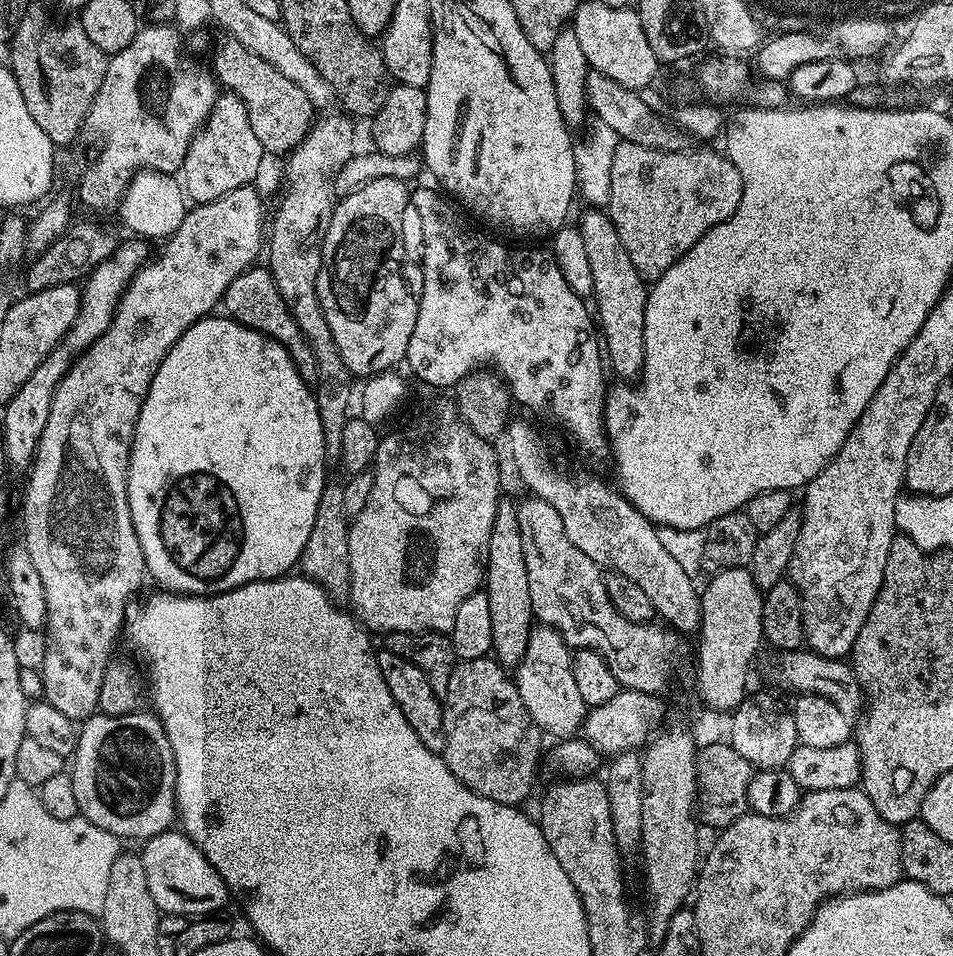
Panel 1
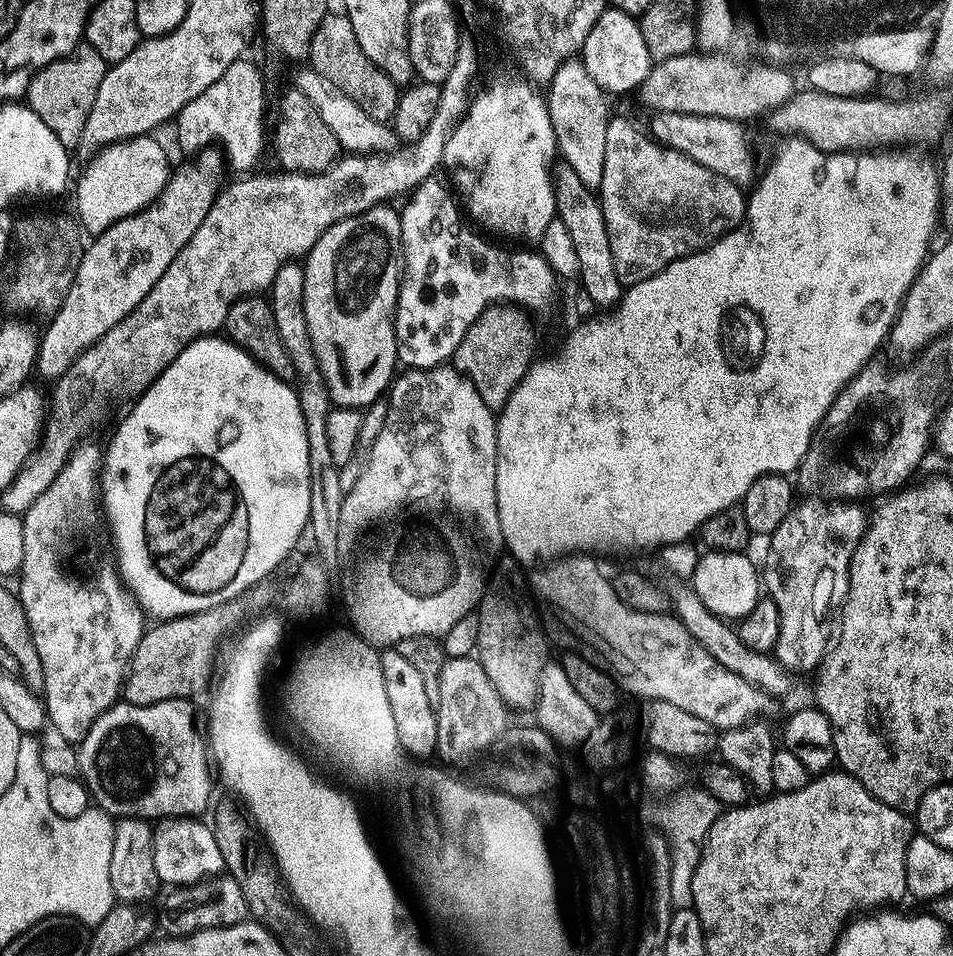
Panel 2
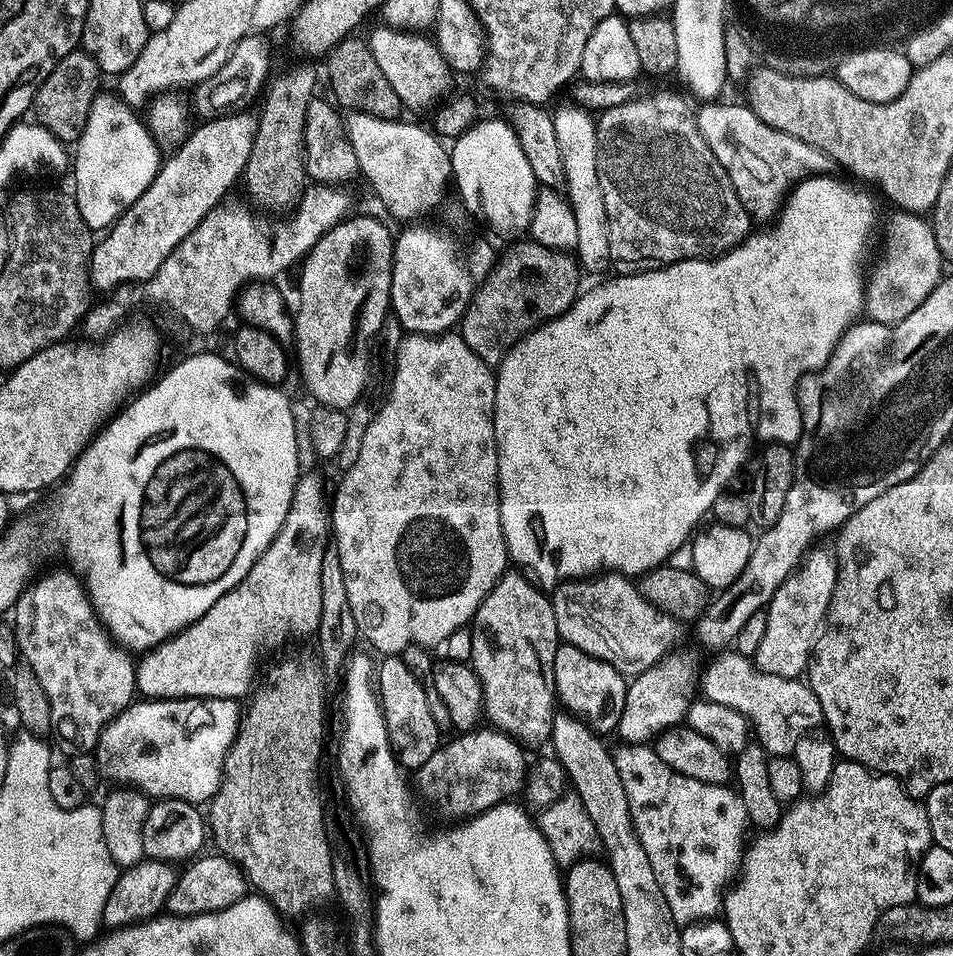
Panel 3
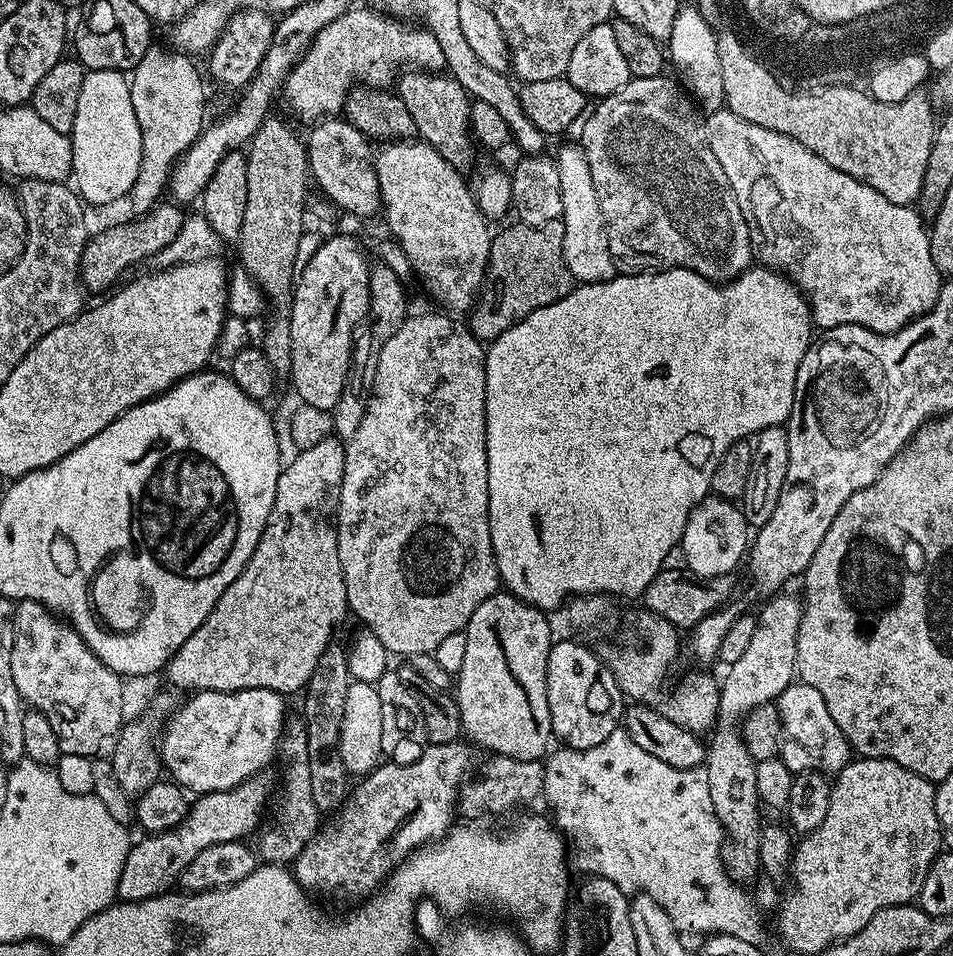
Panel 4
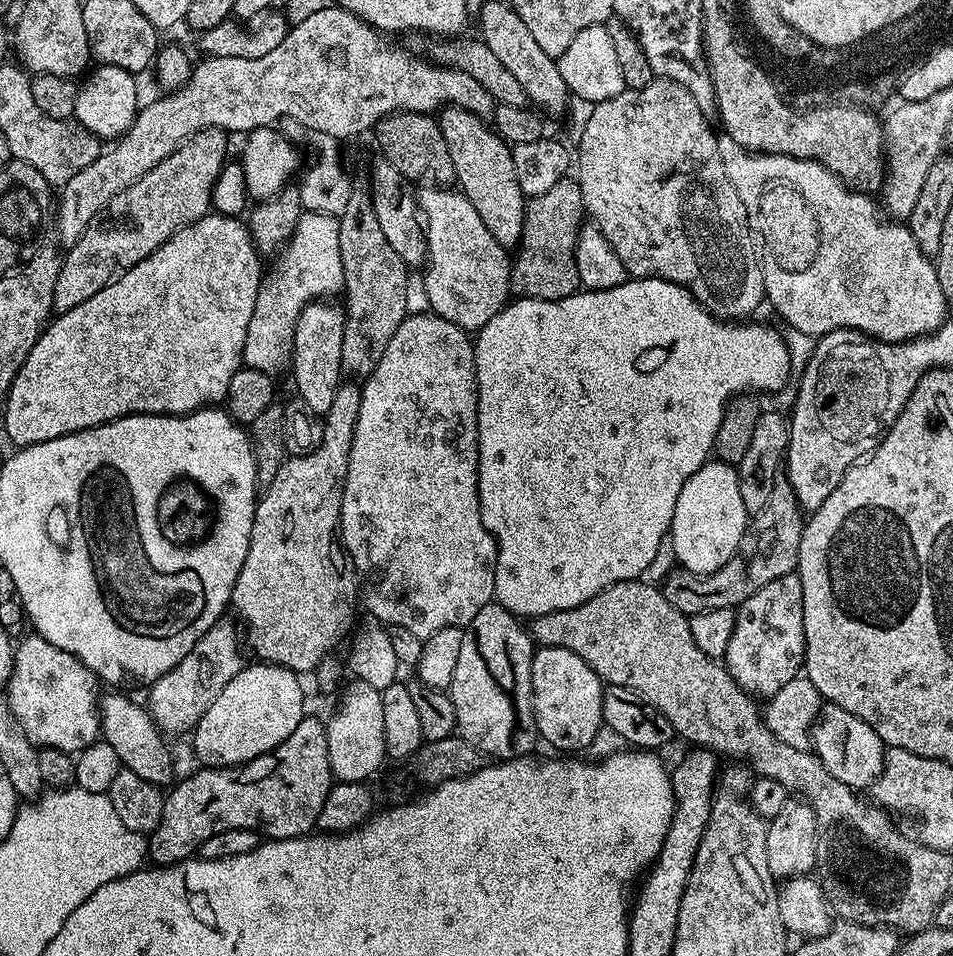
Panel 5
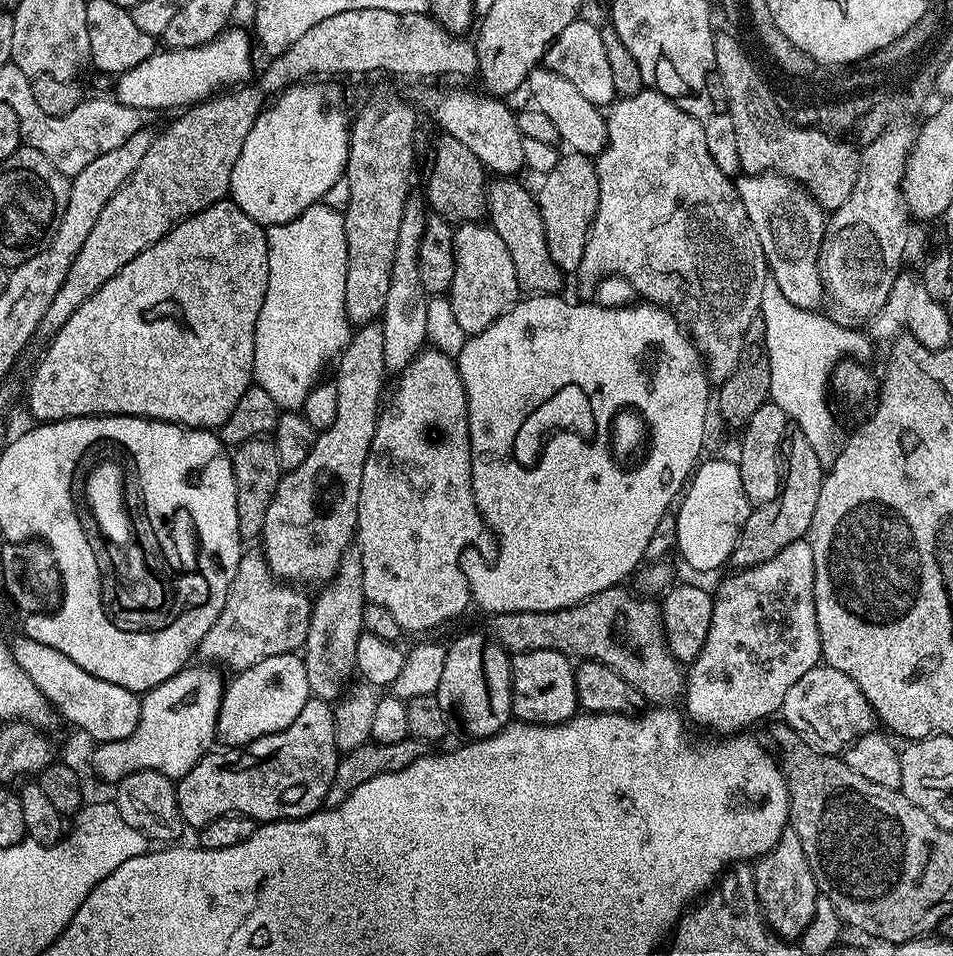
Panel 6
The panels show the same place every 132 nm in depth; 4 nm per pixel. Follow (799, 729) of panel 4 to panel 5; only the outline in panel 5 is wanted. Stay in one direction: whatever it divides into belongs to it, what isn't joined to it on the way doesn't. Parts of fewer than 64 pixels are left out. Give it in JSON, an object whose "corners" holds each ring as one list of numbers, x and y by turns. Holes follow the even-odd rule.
{"corners":[[826,702,821,707,820,716,812,727,810,744,822,766,826,766,826,770,834,774,838,782,850,786,853,790,871,789,874,781,882,774,886,751,882,738,879,738,866,722,833,703]]}

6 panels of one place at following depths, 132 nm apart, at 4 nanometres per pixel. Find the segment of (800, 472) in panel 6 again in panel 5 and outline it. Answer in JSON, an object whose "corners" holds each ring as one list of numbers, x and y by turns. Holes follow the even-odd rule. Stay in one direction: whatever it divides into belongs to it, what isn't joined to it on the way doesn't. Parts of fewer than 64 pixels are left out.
{"corners":[[777,479,774,490,770,490,770,502,766,502,766,506,762,506,762,510,749,519,742,534,742,542,738,542,738,550,734,550,730,562,726,562,722,570,714,570,714,574,709,576,673,570,662,581,666,602,670,602,674,610,689,618,706,610,738,609,740,604,746,602,767,583,788,573,795,573,796,555,804,522,802,509,796,503,796,495,788,485,787,479]]}

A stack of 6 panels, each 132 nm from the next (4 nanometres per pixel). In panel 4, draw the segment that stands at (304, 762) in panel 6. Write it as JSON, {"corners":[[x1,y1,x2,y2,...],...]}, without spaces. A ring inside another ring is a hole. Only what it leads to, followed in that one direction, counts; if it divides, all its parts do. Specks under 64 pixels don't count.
{"corners":[[264,778,243,780,230,790,197,795,191,801,188,817,181,824,165,832,145,835,145,840,137,839,128,852,122,878,118,880,117,897,127,902,160,896,179,881,180,872,186,870,186,866,190,866,190,862,194,862,194,858,198,858,206,846,218,846,218,842,243,841,248,838,244,836,252,831,255,833,261,827,264,803,268,800,268,784,260,779]]}

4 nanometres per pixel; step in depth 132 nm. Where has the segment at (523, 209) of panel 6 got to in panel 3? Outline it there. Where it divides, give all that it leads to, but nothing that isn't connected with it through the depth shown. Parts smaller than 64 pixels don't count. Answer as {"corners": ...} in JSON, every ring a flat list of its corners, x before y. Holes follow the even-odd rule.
{"corners":[[381,26,366,36,368,49,374,54,374,62,382,69,386,82,398,94,401,105,408,108,424,108,442,95,448,88,450,69,435,43,424,34,412,30]]}

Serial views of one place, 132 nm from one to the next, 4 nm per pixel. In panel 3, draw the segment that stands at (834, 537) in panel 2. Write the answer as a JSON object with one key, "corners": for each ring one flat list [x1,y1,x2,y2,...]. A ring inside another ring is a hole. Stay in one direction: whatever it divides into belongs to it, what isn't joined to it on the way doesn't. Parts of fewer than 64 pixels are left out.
{"corners":[[813,547,804,556,796,571,789,574,782,586,778,586,774,598,767,606,766,635,754,657,756,667,766,674,794,680,807,673,812,653,816,650,816,641,822,635,828,609,832,606,838,571,835,551,827,552,820,547]]}

